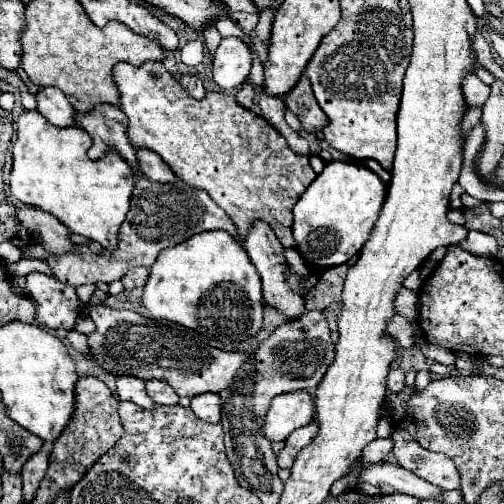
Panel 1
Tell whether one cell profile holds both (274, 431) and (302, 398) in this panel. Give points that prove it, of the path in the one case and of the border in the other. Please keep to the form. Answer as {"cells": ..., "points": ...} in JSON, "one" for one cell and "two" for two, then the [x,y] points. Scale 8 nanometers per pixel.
{"cells":"one","points":[[288,412]]}

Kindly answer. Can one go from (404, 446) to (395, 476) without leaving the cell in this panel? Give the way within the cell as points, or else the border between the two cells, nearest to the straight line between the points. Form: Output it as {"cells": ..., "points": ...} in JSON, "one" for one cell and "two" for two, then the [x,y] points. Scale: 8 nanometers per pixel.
{"cells":"two","points":[[394,462],[403,467],[403,469],[412,471],[417,477],[425,479],[425,481],[445,491]]}

